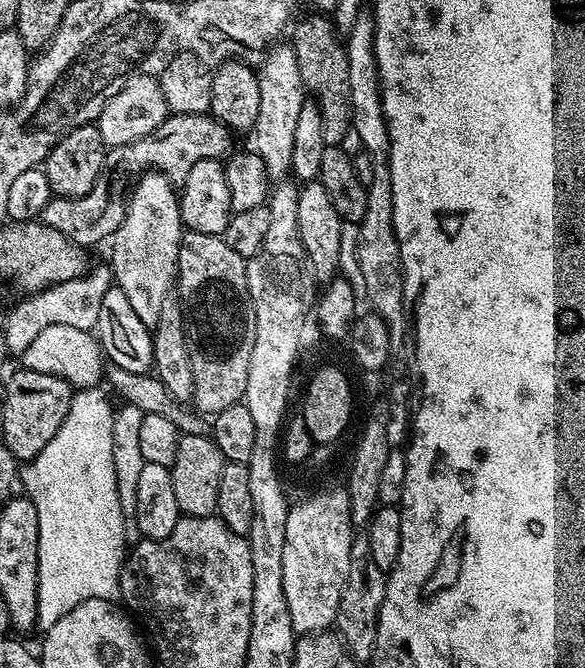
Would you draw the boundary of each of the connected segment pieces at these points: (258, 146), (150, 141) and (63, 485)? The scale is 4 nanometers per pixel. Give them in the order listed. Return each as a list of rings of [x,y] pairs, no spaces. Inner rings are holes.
[[[276,42],[263,53],[258,65],[258,118],[250,133],[251,151],[258,154],[264,164],[264,172],[269,181],[277,182],[285,179],[291,166],[291,155],[294,145],[294,129],[298,114],[306,99],[306,89],[302,82],[302,74],[298,74],[298,58],[294,50],[287,44]]]
[[[169,114],[153,132],[138,138],[133,144],[108,148],[94,186],[90,186],[90,190],[81,196],[58,196],[49,200],[42,213],[43,223],[81,246],[96,244],[103,236],[104,239],[110,238],[122,222],[126,193],[137,177],[149,170],[155,170],[172,181],[173,185],[179,186],[184,183],[186,174],[190,174],[198,161],[227,157],[233,147],[232,139],[233,133],[227,126],[219,124],[211,115]]]
[[[103,387],[81,388],[73,395],[70,402],[70,410],[66,414],[66,418],[62,422],[62,426],[58,430],[58,434],[54,434],[54,438],[50,438],[50,442],[46,442],[46,446],[42,446],[42,450],[33,460],[27,461],[21,467],[19,483],[22,485],[23,491],[28,499],[36,503],[38,510],[38,598],[36,602],[36,615],[38,624],[41,629],[47,630],[50,626],[54,626],[54,622],[58,622],[58,618],[62,618],[70,610],[74,610],[74,606],[78,606],[87,600],[107,600],[115,601],[120,594],[120,570],[124,567],[126,559],[126,543],[123,534],[123,512],[119,506],[118,487],[115,482],[114,459],[113,459],[113,425],[114,425],[114,405],[108,401],[109,393],[103,392]]]

